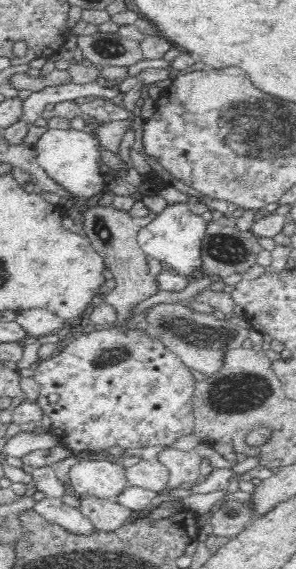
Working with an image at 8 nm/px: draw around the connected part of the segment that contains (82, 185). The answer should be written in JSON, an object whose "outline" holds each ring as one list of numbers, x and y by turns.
{"outline":[[72,126,65,129,48,128,35,141,33,148,37,153,37,165,71,200,71,203,89,200,93,195,99,195,103,191,106,168,101,161,101,144,88,129,79,131]]}

